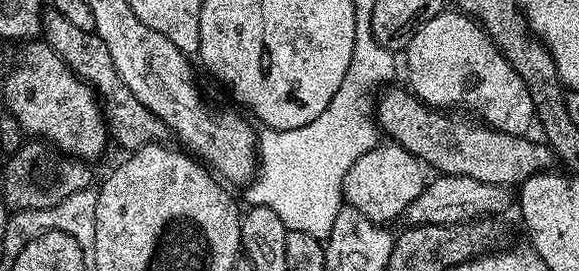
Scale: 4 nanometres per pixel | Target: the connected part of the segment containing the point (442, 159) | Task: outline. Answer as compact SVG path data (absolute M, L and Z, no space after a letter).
M386 88L375 101L375 120L380 132L384 136L386 133L392 144L411 151L430 170L437 169L433 171L438 174L467 175L467 179L479 179L479 183L517 187L528 177L554 168L553 150L540 140L532 141L532 136L507 134L485 123L472 125L457 117L444 117L444 112L426 105L408 88L393 88Z

